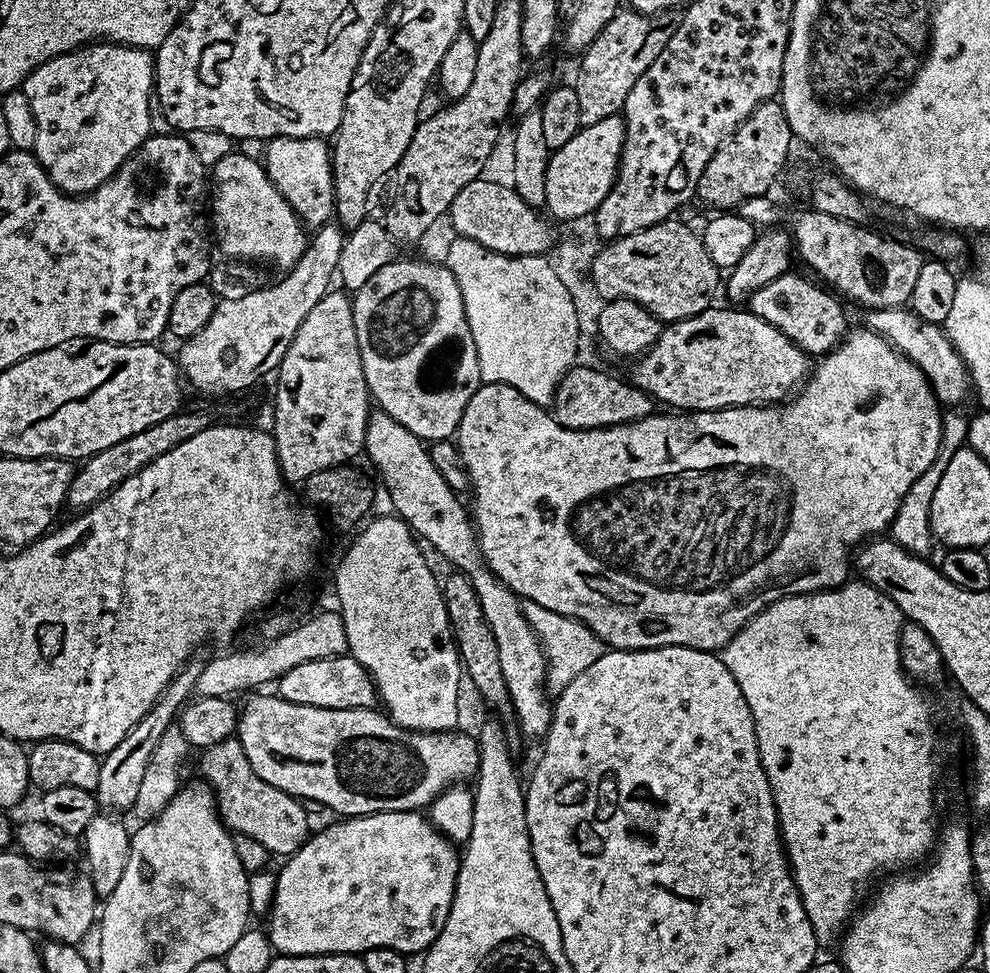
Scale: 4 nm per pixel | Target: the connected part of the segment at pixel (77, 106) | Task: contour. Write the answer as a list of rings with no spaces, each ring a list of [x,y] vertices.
[[[111,42],[83,45],[42,62],[24,79],[22,91],[30,102],[30,110],[34,110],[34,122],[38,122],[35,158],[56,189],[69,196],[82,196],[102,186],[154,132],[154,56],[146,48]]]

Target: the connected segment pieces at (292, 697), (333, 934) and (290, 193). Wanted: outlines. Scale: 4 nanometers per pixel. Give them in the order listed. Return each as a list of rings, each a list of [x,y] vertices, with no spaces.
[[[351,654],[318,658],[314,662],[302,662],[302,666],[294,666],[278,681],[278,694],[283,700],[289,700],[302,706],[318,706],[330,710],[350,710],[351,708],[371,708],[377,703],[378,693],[372,675],[355,660]]]
[[[419,811],[414,812],[375,812],[369,816],[353,816],[341,819],[340,824],[332,824],[320,833],[305,840],[297,852],[283,861],[284,869],[276,872],[276,899],[272,911],[266,917],[266,935],[273,949],[282,956],[325,956],[331,952],[350,952],[362,954],[371,948],[386,946],[390,950],[398,950],[405,954],[423,953],[438,938],[442,926],[446,926],[446,918],[450,914],[450,906],[456,889],[456,879],[460,869],[461,853],[457,845],[441,834],[432,825],[431,819]]]
[[[276,136],[267,141],[265,148],[268,149],[262,155],[264,171],[273,186],[282,194],[282,198],[286,198],[296,217],[312,230],[329,223],[334,216],[332,149],[329,141],[319,136]]]

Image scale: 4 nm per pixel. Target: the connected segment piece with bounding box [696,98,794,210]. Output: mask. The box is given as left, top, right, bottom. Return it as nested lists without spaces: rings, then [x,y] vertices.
[[[773,98],[759,104],[750,118],[738,126],[736,133],[721,144],[714,158],[710,158],[706,170],[702,170],[696,196],[710,204],[717,204],[717,209],[736,210],[742,202],[765,195],[769,191],[768,187],[779,178],[792,144],[794,137],[790,122],[779,99]]]

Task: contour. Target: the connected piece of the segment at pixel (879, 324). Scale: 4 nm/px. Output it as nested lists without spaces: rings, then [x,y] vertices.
[[[907,307],[874,308],[867,313],[867,327],[873,332],[885,336],[904,356],[910,358],[924,372],[924,376],[932,384],[932,392],[941,405],[960,404],[970,396],[968,371],[950,338],[939,324],[931,324],[917,316]]]

